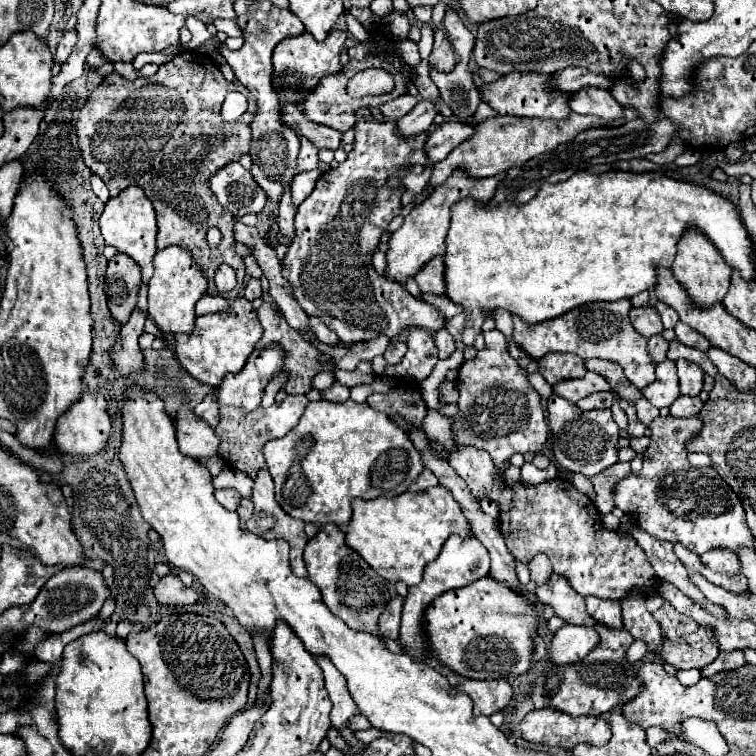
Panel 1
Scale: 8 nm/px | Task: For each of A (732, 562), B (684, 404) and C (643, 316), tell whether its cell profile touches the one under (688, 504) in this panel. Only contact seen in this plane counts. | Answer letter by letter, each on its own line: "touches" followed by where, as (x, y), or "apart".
A: touches (721, 547)
B: touches (683, 417)
C: apart

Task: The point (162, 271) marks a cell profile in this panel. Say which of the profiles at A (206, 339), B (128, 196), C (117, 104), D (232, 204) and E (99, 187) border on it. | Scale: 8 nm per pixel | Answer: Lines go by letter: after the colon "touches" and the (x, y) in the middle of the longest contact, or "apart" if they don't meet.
A: touches (187, 333)
B: touches (152, 266)
C: touches (194, 260)
D: apart
E: apart

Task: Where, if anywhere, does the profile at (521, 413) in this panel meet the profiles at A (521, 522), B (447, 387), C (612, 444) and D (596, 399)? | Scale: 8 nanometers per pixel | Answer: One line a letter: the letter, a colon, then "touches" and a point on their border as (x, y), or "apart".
A: touches (472, 446)
B: touches (458, 391)
C: touches (545, 417)
D: apart

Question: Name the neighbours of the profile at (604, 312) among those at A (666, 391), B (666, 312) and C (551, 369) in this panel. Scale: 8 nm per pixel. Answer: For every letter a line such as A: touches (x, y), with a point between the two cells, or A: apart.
A: touches (654, 379)
B: apart
C: touches (562, 352)

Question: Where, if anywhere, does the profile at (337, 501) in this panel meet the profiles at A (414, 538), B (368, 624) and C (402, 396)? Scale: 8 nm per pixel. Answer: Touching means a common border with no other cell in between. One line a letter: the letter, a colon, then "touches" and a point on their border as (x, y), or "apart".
A: touches (370, 499)
B: touches (332, 523)
C: touches (388, 417)

